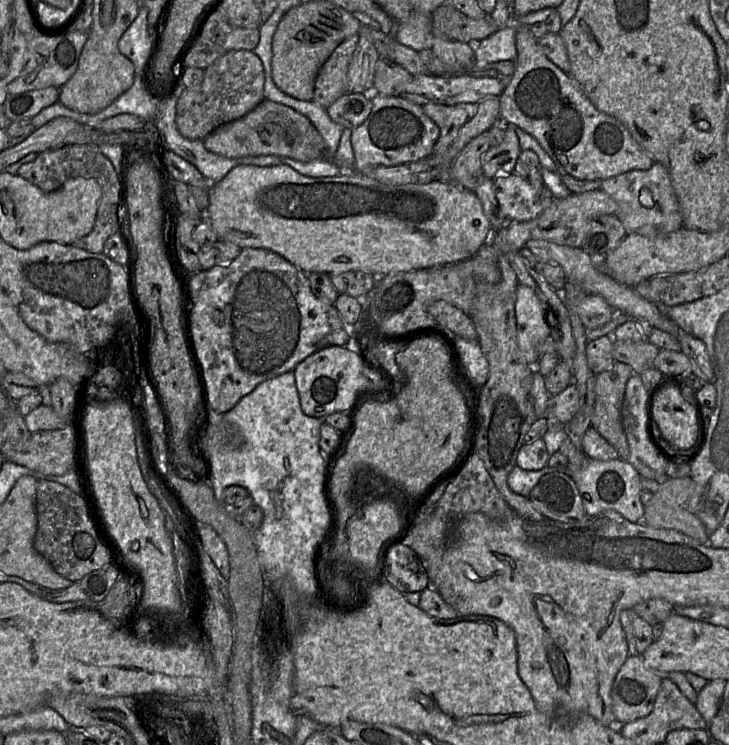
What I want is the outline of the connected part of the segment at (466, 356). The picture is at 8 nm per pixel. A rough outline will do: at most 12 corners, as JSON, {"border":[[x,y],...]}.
{"border":[[456,337],[460,376],[476,389],[489,363],[478,340]]}

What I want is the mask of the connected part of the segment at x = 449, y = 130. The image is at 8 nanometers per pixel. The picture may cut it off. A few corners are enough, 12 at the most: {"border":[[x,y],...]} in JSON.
{"border":[[427,103],[422,109],[440,130],[431,155],[450,147],[474,116],[476,104]]}

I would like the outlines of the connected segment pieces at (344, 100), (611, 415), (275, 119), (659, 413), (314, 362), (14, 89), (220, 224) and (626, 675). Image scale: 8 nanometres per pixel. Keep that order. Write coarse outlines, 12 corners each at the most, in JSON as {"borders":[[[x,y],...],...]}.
{"borders":[[[346,93],[326,108],[353,129],[368,117],[371,93]],[[614,361],[595,375],[591,426],[629,456],[622,404],[632,368]],[[267,99],[216,128],[226,158],[327,158],[310,120]],[[670,379],[656,394],[653,412],[665,440],[691,446],[697,410]],[[351,346],[320,349],[293,373],[302,411],[346,412],[386,380]],[[89,31],[39,34],[8,84],[15,95],[60,89],[76,72]],[[237,165],[218,241],[307,274],[472,257],[493,232],[447,180]],[[627,657],[611,690],[615,725],[653,710],[663,676]]]}

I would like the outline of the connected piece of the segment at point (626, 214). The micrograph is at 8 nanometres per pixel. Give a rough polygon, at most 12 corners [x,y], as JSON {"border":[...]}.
{"border":[[655,162],[600,181],[628,233],[682,224],[667,169]]}

